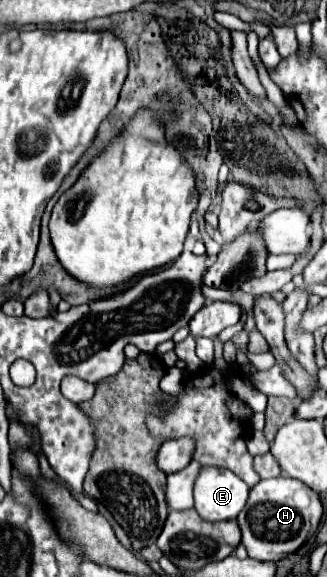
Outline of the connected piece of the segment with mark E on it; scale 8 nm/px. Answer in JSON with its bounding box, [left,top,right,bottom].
[194,467,250,521]

